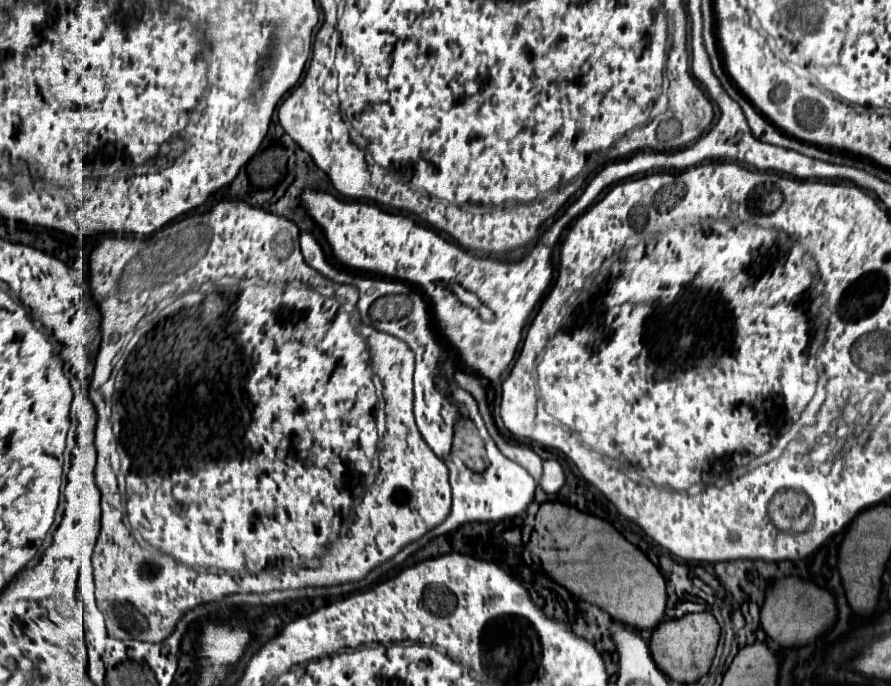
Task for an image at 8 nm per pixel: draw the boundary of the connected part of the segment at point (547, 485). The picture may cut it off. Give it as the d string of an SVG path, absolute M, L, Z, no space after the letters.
M546 460L544 462L544 474L540 478L540 486L544 488L544 492L552 494L558 492L564 486L566 478L564 478L564 470L556 460Z

